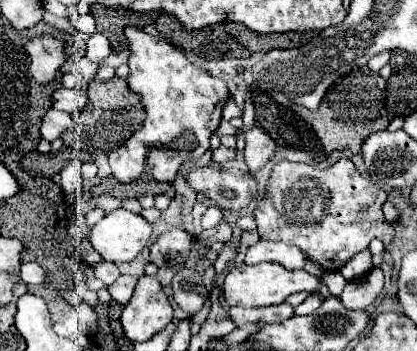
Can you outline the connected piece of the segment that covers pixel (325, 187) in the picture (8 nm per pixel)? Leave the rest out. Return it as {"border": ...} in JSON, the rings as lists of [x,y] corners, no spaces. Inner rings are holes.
{"border":[[[347,158],[325,170],[281,160],[273,164],[265,196],[257,202],[255,222],[263,240],[293,244],[325,272],[337,272],[373,238],[391,242],[393,228],[381,212],[385,200],[387,194],[363,178]]]}

